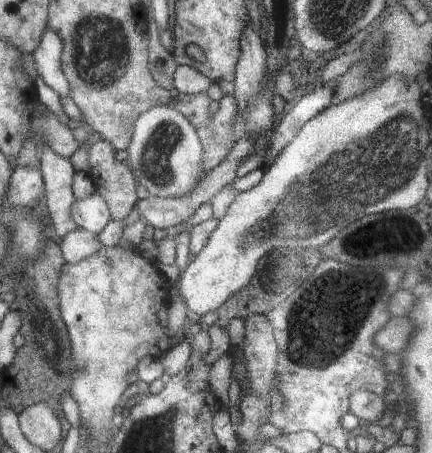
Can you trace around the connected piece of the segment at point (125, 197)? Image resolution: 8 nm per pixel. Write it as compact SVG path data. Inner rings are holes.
M100 140L91 148L91 177L108 201L113 220L121 222L137 208L139 180L128 161L116 158L117 148L110 141Z

